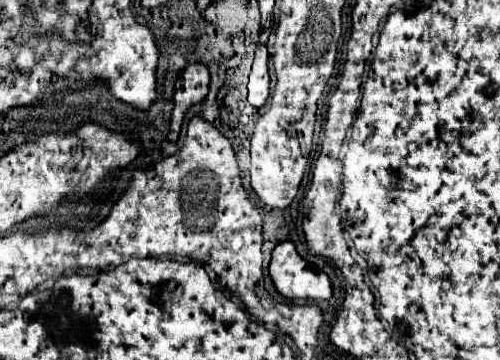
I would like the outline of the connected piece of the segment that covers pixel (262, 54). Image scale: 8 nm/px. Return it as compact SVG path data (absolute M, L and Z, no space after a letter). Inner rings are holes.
M260 45L256 51L256 59L248 81L248 101L254 107L262 107L270 95L270 77L268 77L266 63L268 63L268 51L264 45Z

